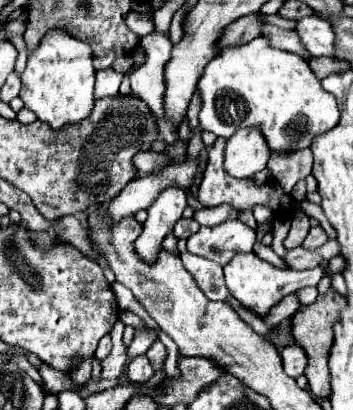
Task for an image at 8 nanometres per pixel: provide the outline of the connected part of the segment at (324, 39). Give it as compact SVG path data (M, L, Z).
M307 16L307 18L301 18L293 30L299 34L301 44L309 50L309 54L313 54L313 56L331 56L333 54L335 34L327 20L317 18L317 16Z

